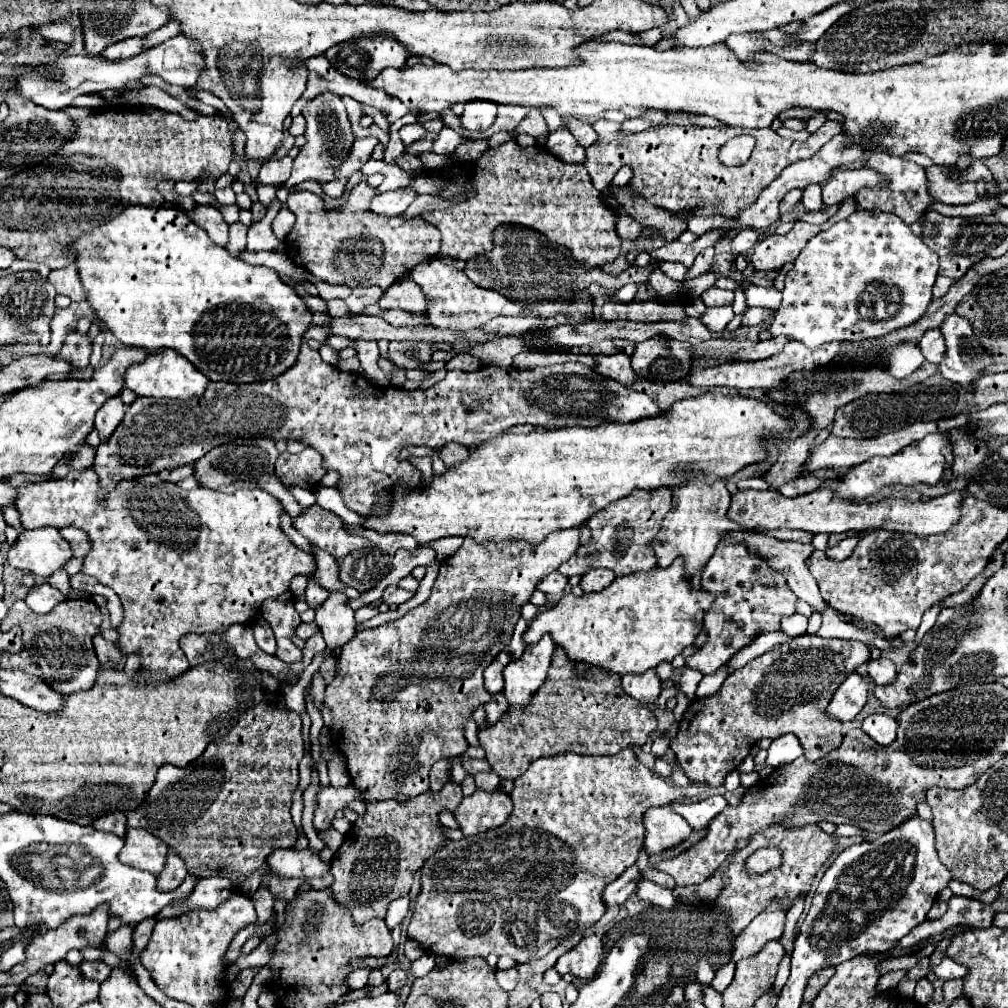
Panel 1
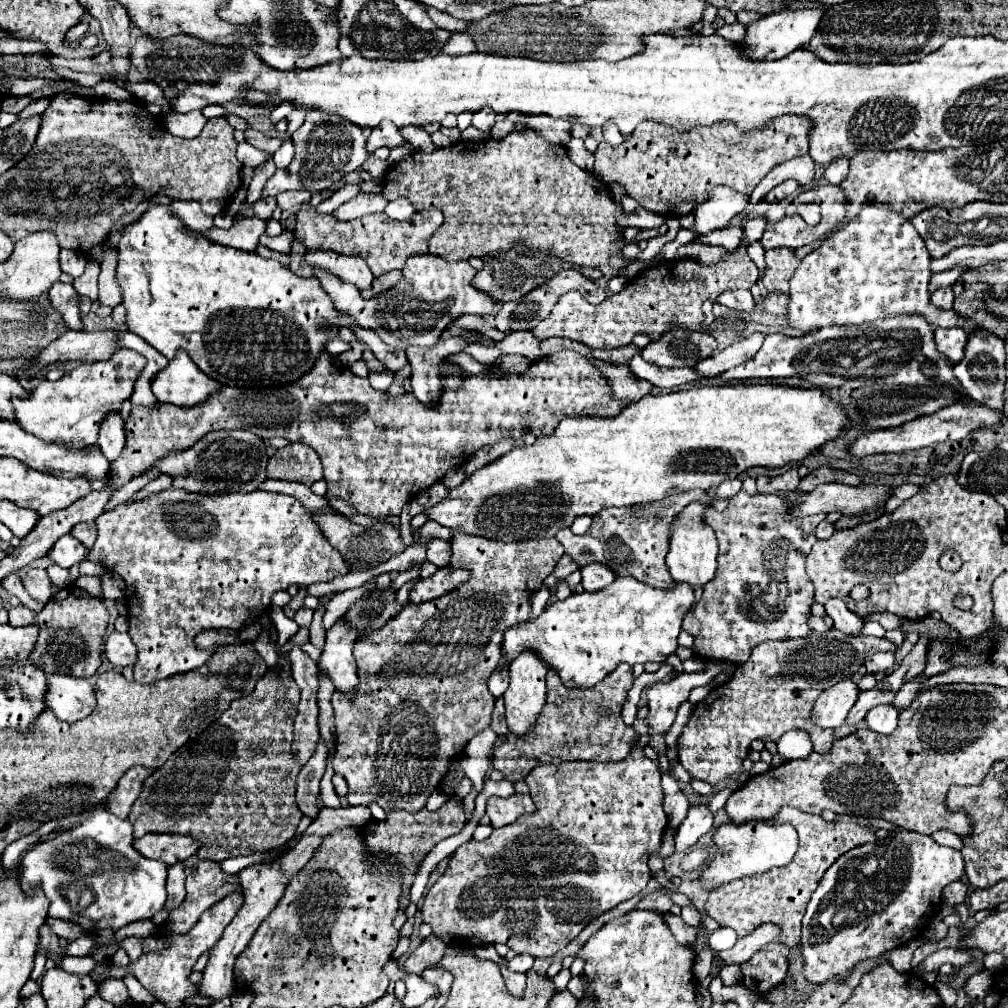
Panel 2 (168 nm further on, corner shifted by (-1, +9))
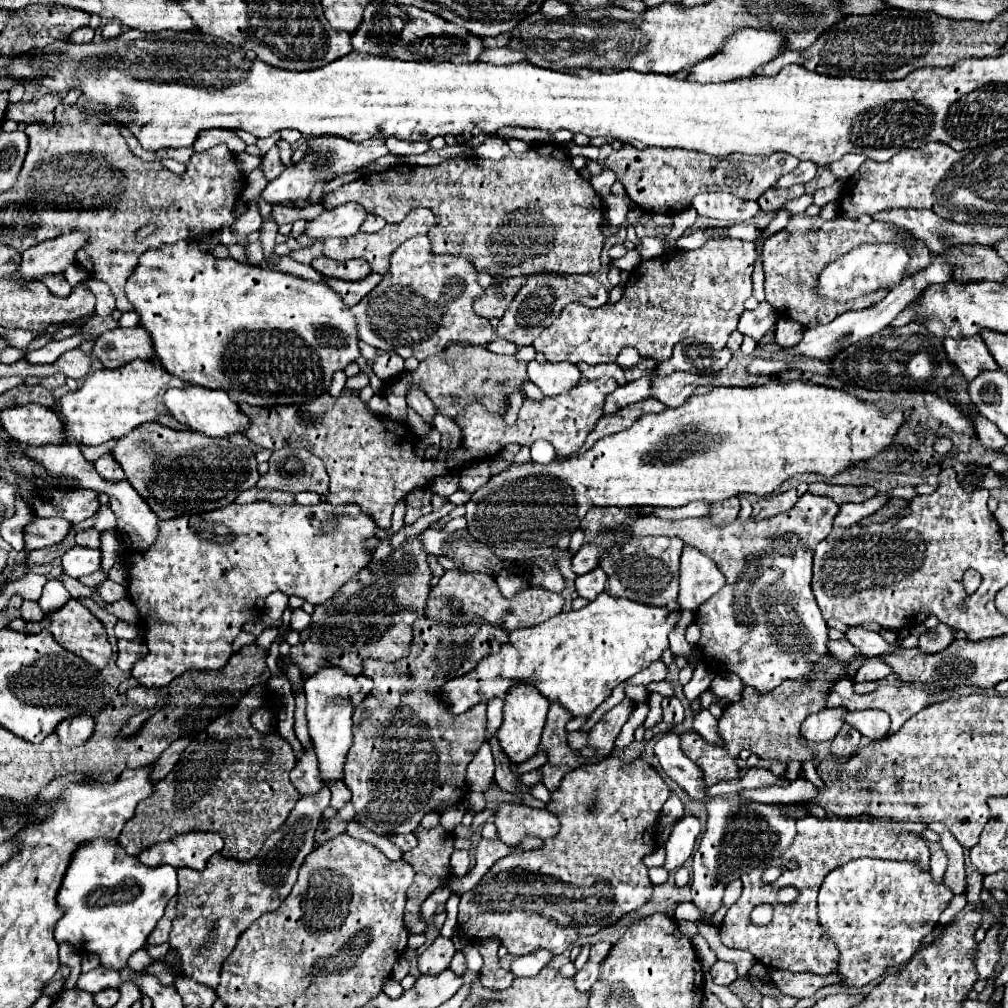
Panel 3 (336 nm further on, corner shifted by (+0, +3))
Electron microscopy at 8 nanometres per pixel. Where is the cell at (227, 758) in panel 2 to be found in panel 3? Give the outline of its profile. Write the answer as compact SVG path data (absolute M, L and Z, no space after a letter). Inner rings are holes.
M259 686L251 688L249 694L241 698L235 710L209 724L207 730L201 732L185 748L185 752L181 754L181 762L177 762L177 766L173 768L173 772L167 774L167 778L155 784L155 792L137 806L135 816L123 826L123 832L119 836L119 846L129 856L137 856L145 848L157 842L165 842L177 834L185 834L191 830L205 830L205 832L221 834L221 838L225 840L225 848L221 850L221 854L237 860L249 860L253 858L253 854L257 854L269 832L277 830L277 826L285 822L295 802L299 800L297 790L293 790L293 784L289 780L289 772L293 770L297 760L287 740L283 740L279 734L275 736L275 734L257 732L249 720L251 712L257 710L267 700L267 696L269 694L265 688Z

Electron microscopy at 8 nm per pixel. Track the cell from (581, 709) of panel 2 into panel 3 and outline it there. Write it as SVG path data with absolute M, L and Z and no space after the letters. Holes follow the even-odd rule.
M549 706L547 722L543 728L543 738L539 750L547 752L547 764L541 768L543 774L543 784L547 786L549 792L555 792L561 786L561 780L567 772L579 768L585 758L577 754L577 750L571 750L567 746L567 730L565 724L571 720L571 714L557 706Z

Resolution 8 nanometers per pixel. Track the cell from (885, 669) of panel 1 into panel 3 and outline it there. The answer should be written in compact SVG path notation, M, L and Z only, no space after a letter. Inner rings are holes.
M867 658L865 664L853 676L853 682L877 682L891 674L891 666L887 666L881 658Z

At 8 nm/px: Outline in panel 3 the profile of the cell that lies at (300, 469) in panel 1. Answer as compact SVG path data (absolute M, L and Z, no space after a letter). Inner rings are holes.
M281 448L273 450L269 458L269 470L259 478L259 488L297 492L327 494L329 476L325 472L323 460L309 450Z

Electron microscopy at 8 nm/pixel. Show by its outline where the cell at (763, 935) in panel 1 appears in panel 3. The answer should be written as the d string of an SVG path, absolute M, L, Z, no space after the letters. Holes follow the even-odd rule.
M717 960L711 968L711 978L715 984L719 986L729 986L735 978L737 978L737 972L735 972L735 966L729 964L729 962L721 962Z

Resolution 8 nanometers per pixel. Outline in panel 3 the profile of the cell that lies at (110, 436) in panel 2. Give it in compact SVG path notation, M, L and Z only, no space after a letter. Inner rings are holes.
M109 454L101 456L101 458L95 462L95 470L97 470L97 474L101 474L101 478L107 480L107 482L119 482L119 480L125 480L123 470L115 466L115 462L113 462L113 458L109 458Z

